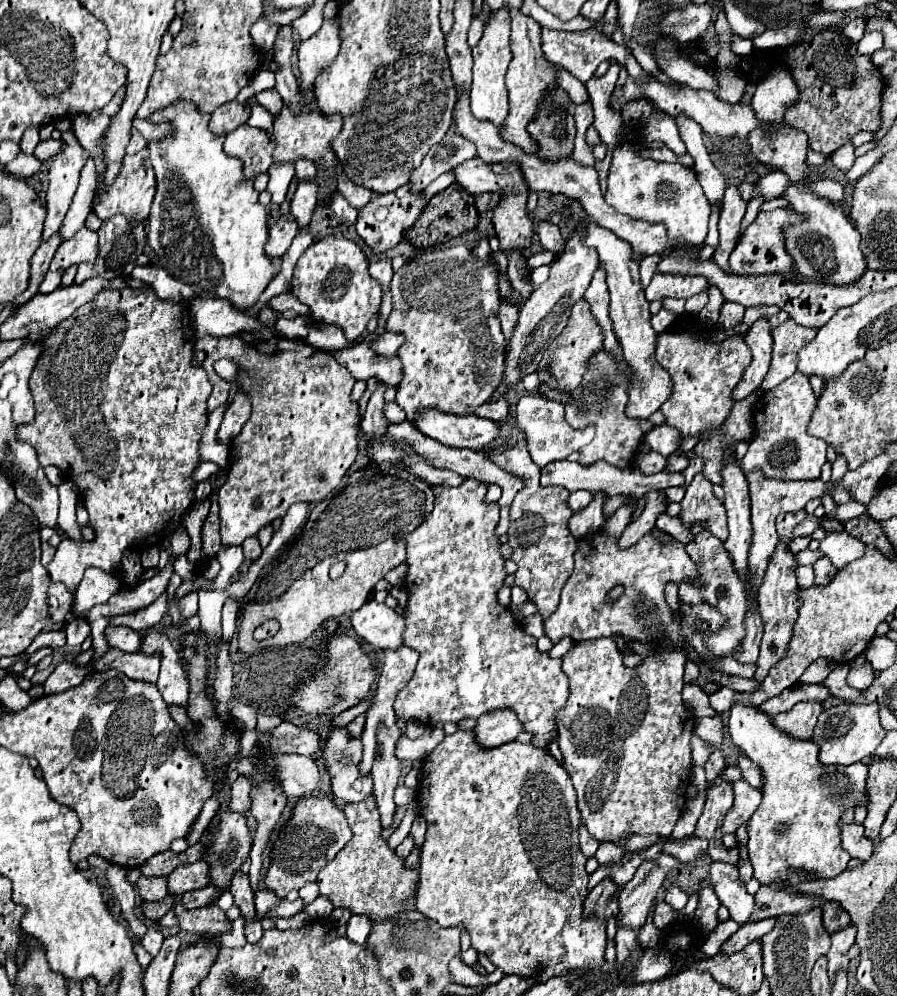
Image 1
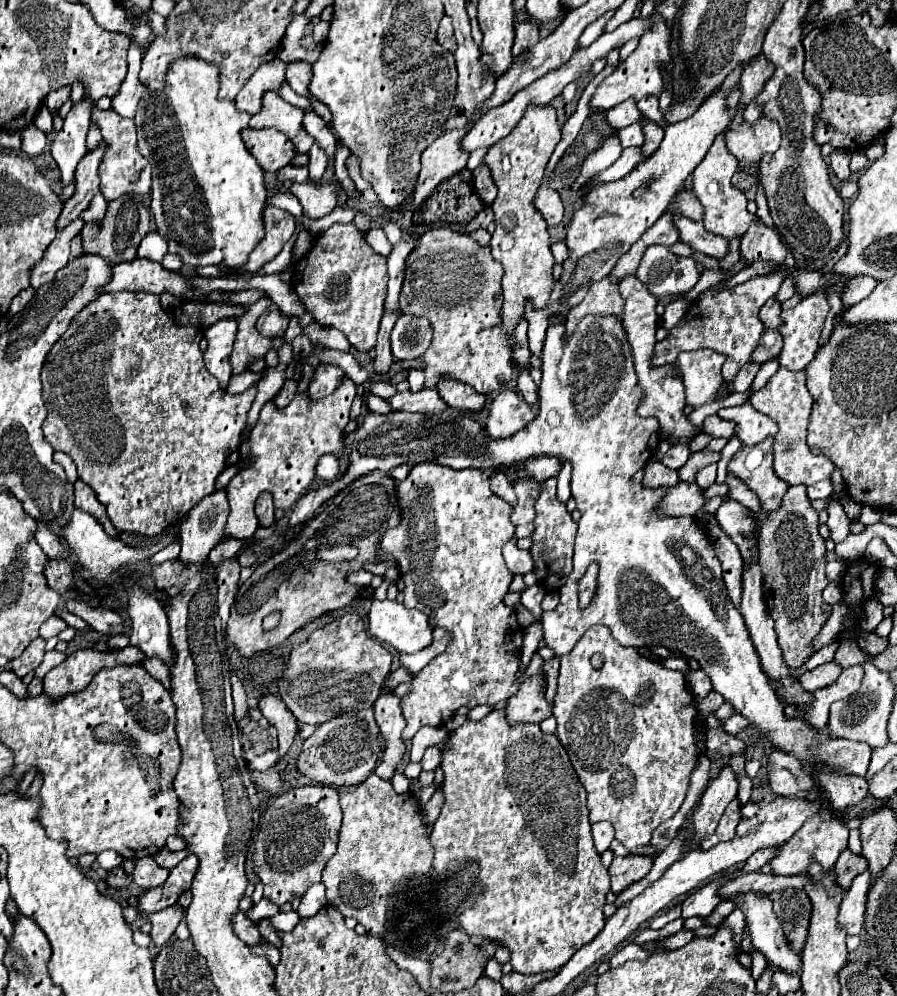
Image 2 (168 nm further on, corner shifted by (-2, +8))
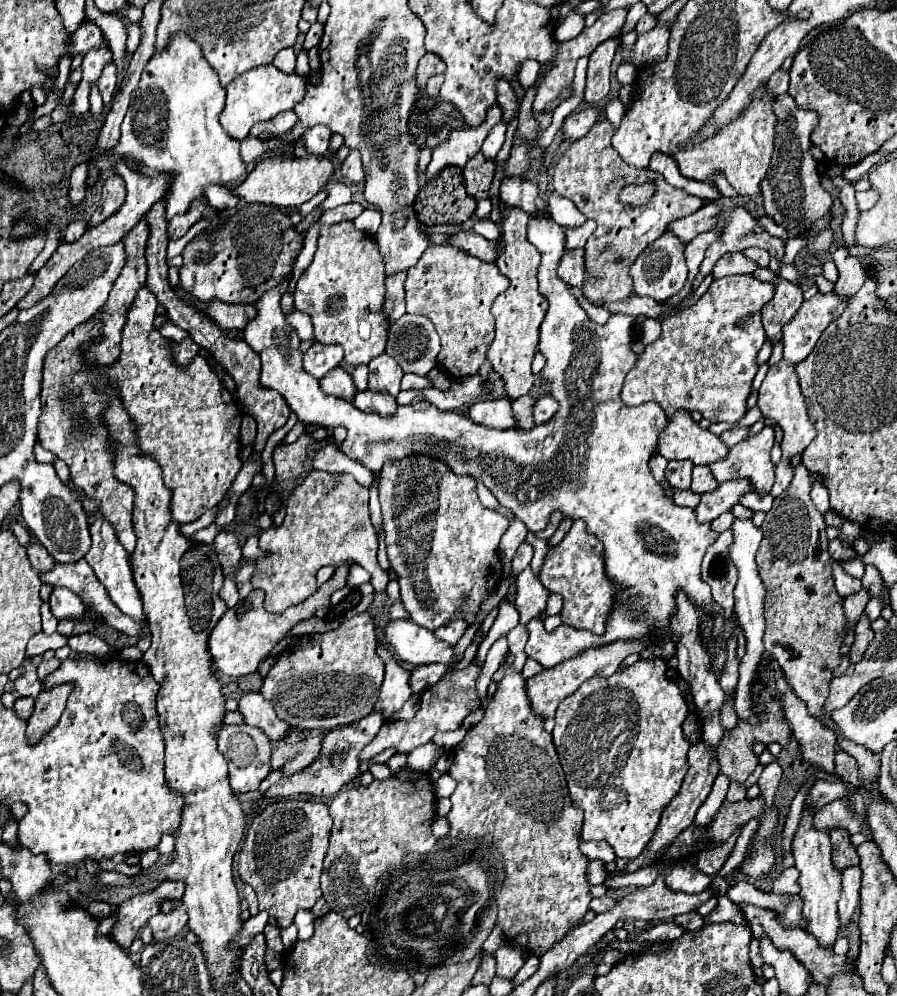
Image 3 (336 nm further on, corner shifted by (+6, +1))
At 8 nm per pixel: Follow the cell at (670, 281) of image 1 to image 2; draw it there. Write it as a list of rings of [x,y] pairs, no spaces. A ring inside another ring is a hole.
[[[649,247],[635,273],[655,297],[681,295],[695,287],[701,273],[689,257],[667,253],[667,247]]]

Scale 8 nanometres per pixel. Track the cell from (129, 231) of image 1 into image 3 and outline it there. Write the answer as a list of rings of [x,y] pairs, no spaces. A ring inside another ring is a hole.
[[[109,176],[103,184],[103,192],[101,192],[101,202],[95,210],[95,214],[91,216],[91,226],[101,224],[103,220],[107,220],[109,216],[113,216],[121,204],[125,202],[125,182],[121,176]]]

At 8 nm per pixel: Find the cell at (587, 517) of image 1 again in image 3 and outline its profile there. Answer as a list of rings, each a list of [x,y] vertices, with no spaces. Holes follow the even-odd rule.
[[[581,520],[573,522],[561,544],[547,552],[539,572],[539,580],[549,592],[563,596],[563,608],[559,614],[563,624],[571,628],[589,630],[599,636],[605,634],[605,624],[613,610],[617,586],[605,574],[605,554],[601,542],[597,542],[593,534],[585,532],[585,524]]]

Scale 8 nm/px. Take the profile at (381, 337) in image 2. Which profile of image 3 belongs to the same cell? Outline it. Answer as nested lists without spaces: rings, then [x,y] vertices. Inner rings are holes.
[[[407,270],[395,272],[387,278],[387,302],[385,302],[385,314],[389,316],[391,322],[399,320],[405,314],[405,284]]]

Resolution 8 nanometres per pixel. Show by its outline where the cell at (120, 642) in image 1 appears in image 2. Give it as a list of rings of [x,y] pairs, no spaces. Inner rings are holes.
[[[69,599],[67,611],[79,615],[89,627],[93,627],[99,633],[105,633],[105,635],[121,635],[123,633],[123,619],[117,611],[91,607],[83,599]]]

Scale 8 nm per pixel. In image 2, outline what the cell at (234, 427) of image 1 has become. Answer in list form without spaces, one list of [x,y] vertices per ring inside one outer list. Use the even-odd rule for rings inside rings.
[[[117,291],[117,293],[103,293],[97,299],[93,299],[87,307],[83,307],[77,313],[77,317],[71,319],[69,329],[51,347],[45,359],[41,381],[43,381],[43,401],[49,413],[47,419],[43,421],[43,435],[55,451],[63,451],[75,461],[79,479],[85,481],[95,491],[99,503],[103,503],[103,507],[107,509],[107,517],[119,531],[131,531],[145,537],[155,537],[163,533],[169,525],[183,521],[191,507],[195,507],[205,495],[211,495],[215,491],[215,479],[225,469],[225,457],[231,451],[235,451],[239,445],[239,437],[245,429],[247,411],[251,409],[257,395],[257,383],[253,383],[241,395],[225,395],[217,379],[203,365],[203,353],[199,349],[201,339],[203,333],[197,327],[179,325],[175,321],[175,315],[161,307],[157,295],[145,291],[137,291],[137,293]]]

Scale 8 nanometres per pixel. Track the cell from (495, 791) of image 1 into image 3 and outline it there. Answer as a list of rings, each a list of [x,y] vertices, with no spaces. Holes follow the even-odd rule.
[[[507,668],[503,680],[497,684],[497,690],[493,694],[493,698],[487,702],[487,708],[485,708],[485,716],[483,720],[473,726],[467,736],[463,738],[461,744],[457,744],[453,748],[453,766],[449,770],[449,776],[457,780],[457,790],[451,794],[451,802],[453,802],[453,808],[447,816],[447,820],[451,822],[451,830],[449,830],[449,838],[483,838],[487,834],[493,836],[493,846],[501,852],[503,856],[503,866],[505,866],[505,880],[503,880],[503,886],[501,886],[501,892],[497,896],[497,906],[499,906],[499,918],[497,918],[497,926],[503,930],[507,942],[513,942],[513,944],[519,944],[523,946],[525,950],[529,950],[533,956],[543,956],[545,950],[549,950],[549,946],[553,946],[555,942],[559,942],[573,926],[577,926],[581,922],[581,918],[585,916],[585,912],[589,910],[589,902],[591,902],[591,894],[589,894],[589,884],[585,880],[585,872],[587,872],[587,858],[579,852],[579,840],[581,840],[581,822],[583,822],[583,814],[581,810],[577,810],[567,794],[567,782],[565,782],[565,774],[563,774],[563,768],[561,768],[561,762],[557,758],[557,750],[553,746],[553,738],[549,732],[545,732],[543,728],[543,718],[539,714],[533,712],[531,708],[531,700],[527,696],[527,680],[521,676],[521,670],[513,670],[513,668]]]

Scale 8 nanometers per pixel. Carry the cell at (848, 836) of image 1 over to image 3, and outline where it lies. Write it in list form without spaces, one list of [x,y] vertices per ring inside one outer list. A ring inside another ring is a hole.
[[[769,670],[769,676],[775,678],[777,688],[783,694],[783,708],[785,708],[785,716],[787,722],[793,730],[793,736],[797,742],[801,742],[801,752],[803,758],[817,764],[821,770],[835,774],[833,770],[833,756],[837,752],[837,738],[835,732],[825,728],[821,724],[821,720],[813,718],[807,710],[805,704],[795,696],[795,692],[791,690],[791,686],[785,682],[781,672]]]

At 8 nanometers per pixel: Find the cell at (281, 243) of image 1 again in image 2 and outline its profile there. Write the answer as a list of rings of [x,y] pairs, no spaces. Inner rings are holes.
[[[267,205],[263,219],[267,233],[265,239],[253,249],[253,255],[249,255],[249,263],[243,267],[247,271],[257,271],[261,265],[271,261],[295,233],[295,217],[285,209]]]

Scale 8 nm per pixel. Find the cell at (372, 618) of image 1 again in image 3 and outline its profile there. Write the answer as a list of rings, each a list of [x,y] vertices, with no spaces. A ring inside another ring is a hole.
[[[391,620],[385,626],[385,644],[391,646],[403,662],[409,662],[413,666],[455,662],[453,646],[439,640],[433,632],[417,626],[415,622]]]

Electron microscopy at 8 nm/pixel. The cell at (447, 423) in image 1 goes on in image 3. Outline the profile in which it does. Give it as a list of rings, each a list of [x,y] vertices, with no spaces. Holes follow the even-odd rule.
[[[357,390],[357,394],[353,396],[353,406],[363,412],[375,412],[381,416],[389,416],[397,408],[397,402],[387,392],[373,392],[373,390],[359,392]]]

